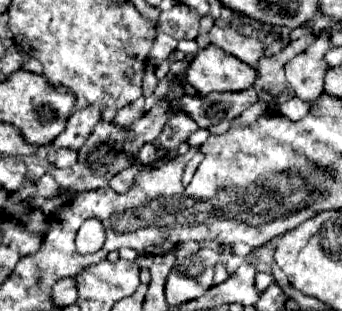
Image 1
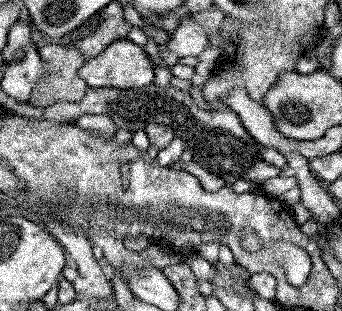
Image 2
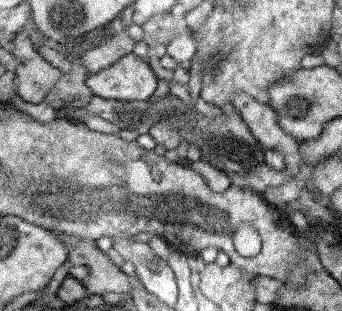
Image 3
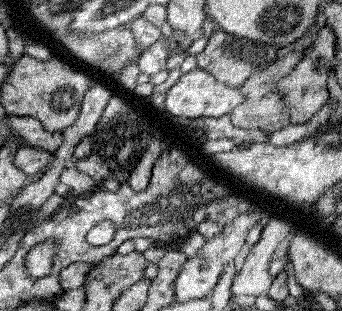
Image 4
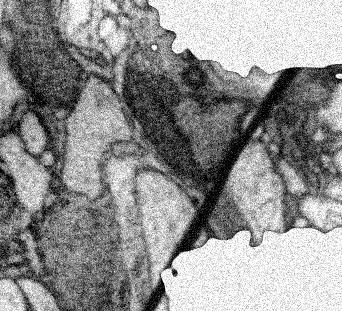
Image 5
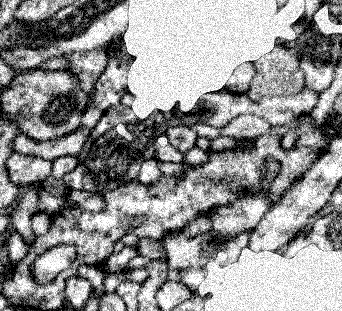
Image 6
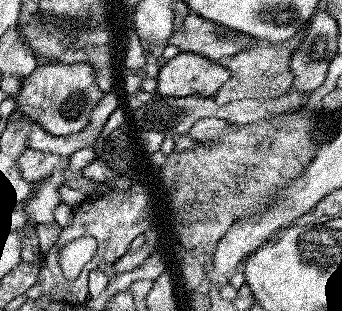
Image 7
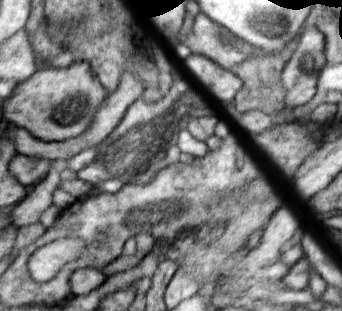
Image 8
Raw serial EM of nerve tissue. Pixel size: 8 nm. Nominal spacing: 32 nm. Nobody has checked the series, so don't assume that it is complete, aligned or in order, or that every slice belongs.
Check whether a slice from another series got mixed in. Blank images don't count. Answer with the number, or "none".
5

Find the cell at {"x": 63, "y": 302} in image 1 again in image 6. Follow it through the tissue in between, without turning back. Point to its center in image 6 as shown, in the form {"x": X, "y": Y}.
{"x": 79, "y": 290}

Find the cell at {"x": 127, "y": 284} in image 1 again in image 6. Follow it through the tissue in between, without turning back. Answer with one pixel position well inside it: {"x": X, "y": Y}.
{"x": 111, "y": 304}

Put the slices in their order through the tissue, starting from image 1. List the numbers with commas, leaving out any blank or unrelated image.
1, 3, 4, 2, 8, 7, 6

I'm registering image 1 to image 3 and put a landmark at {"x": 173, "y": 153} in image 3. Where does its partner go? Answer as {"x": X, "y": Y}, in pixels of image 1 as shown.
{"x": 169, "y": 153}

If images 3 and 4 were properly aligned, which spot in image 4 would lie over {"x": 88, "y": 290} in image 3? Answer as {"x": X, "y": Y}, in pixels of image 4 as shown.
{"x": 265, "y": 292}

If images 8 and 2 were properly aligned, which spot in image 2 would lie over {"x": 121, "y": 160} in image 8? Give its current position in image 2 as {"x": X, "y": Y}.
{"x": 234, "y": 162}

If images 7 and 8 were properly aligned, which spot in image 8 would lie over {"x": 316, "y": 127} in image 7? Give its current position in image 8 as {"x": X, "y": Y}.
{"x": 305, "y": 137}

